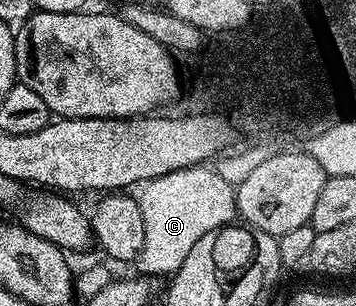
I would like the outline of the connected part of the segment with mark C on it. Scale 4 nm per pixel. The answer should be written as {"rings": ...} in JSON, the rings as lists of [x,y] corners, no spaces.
{"rings":[[[197,167],[195,169],[183,169],[162,175],[158,179],[147,182],[139,190],[138,200],[142,207],[142,227],[145,238],[142,239],[142,251],[136,256],[134,262],[135,272],[145,278],[164,277],[177,273],[186,263],[186,255],[194,248],[194,243],[202,239],[202,235],[212,233],[216,229],[223,229],[225,225],[231,225],[237,220],[236,189],[216,174],[215,168]]]}

